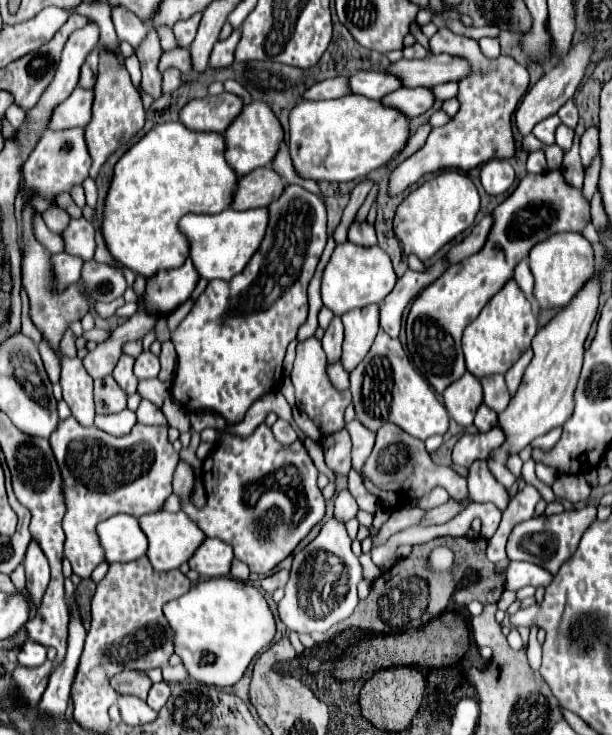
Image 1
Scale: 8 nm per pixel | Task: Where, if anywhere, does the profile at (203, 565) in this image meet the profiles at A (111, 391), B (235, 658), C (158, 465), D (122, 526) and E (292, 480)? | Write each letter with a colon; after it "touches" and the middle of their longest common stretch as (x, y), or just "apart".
A: apart
B: touches (214, 577)
C: apart
D: apart
E: touches (224, 542)

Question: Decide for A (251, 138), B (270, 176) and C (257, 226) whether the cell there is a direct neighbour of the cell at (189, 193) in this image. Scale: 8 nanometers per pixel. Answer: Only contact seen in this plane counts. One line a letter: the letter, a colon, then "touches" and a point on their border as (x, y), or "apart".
A: touches (225, 158)
B: touches (233, 192)
C: touches (195, 213)

